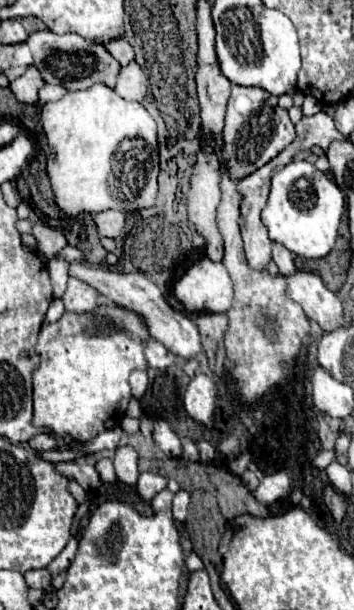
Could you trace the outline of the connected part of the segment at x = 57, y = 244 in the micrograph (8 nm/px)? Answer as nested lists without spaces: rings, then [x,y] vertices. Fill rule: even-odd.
[[[19,220],[17,228],[21,232],[31,234],[37,240],[37,250],[39,250],[39,254],[43,254],[45,260],[51,260],[59,250],[63,250],[67,246],[67,238],[63,236],[63,232],[55,230],[51,226],[31,224],[29,220]]]

